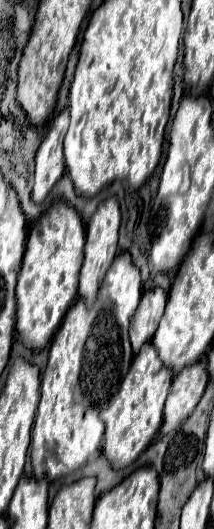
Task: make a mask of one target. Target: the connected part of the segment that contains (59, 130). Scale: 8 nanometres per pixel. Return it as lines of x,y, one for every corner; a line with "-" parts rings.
65,109
61,115
53,119
53,125
43,139
37,151
37,169
35,169
35,187
33,187
33,201
43,203
53,185
65,173
65,159
63,159
63,139
69,127
69,111

